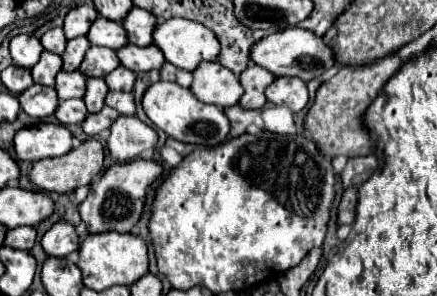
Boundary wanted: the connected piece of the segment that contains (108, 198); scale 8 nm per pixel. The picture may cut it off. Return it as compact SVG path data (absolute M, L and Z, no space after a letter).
M134 159L126 163L116 163L104 171L102 179L90 185L88 197L80 205L80 217L86 223L90 233L130 233L134 225L140 221L146 207L146 191L148 187L164 173L164 167L158 161Z

